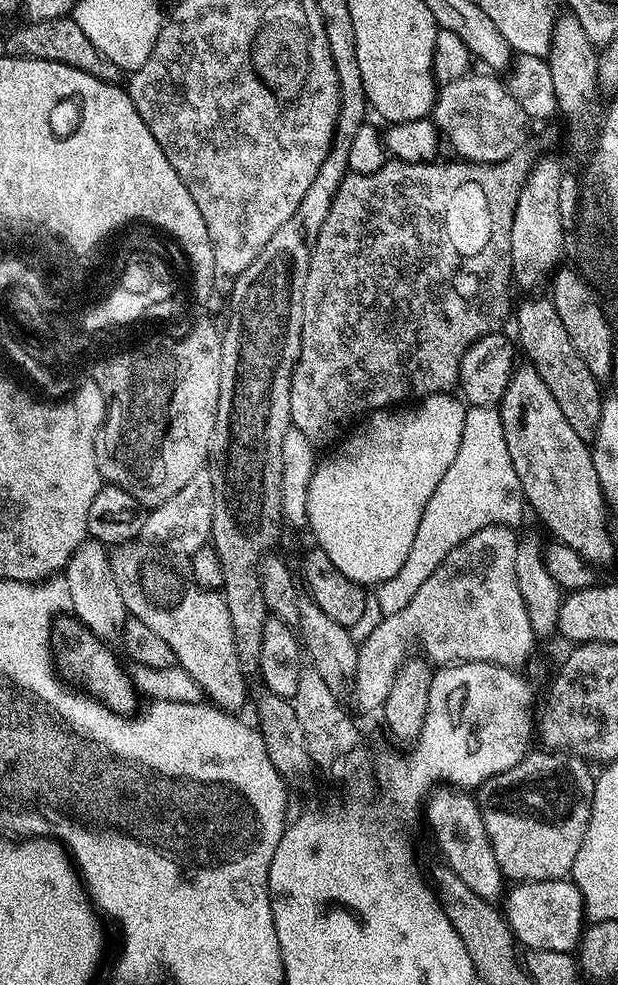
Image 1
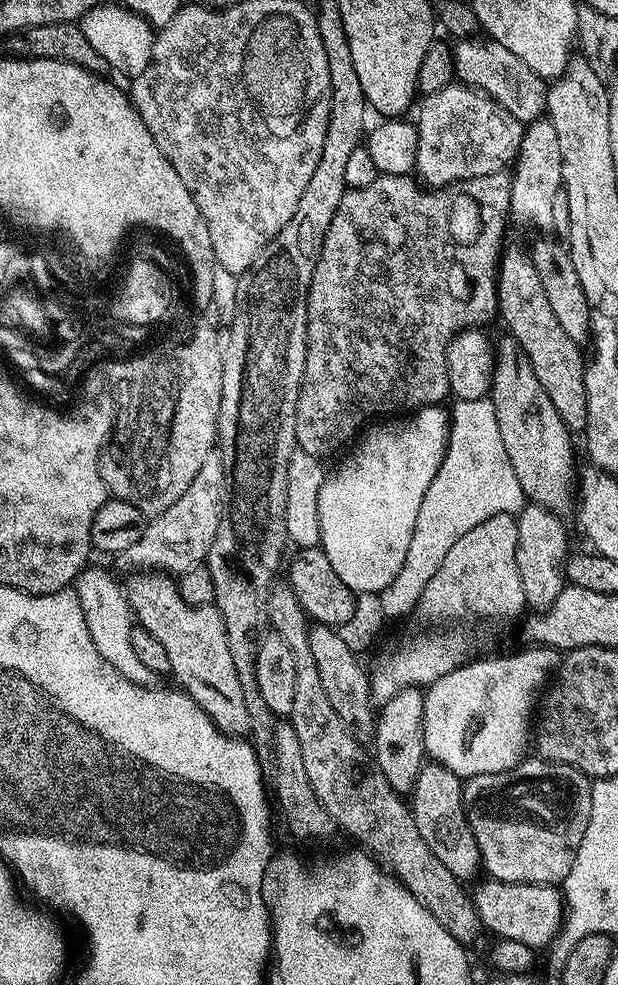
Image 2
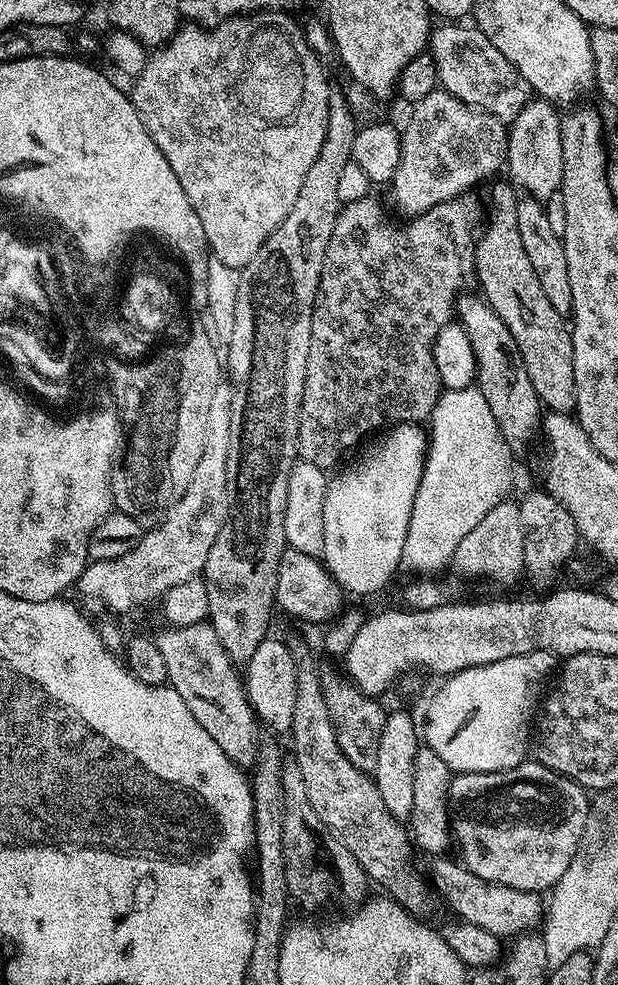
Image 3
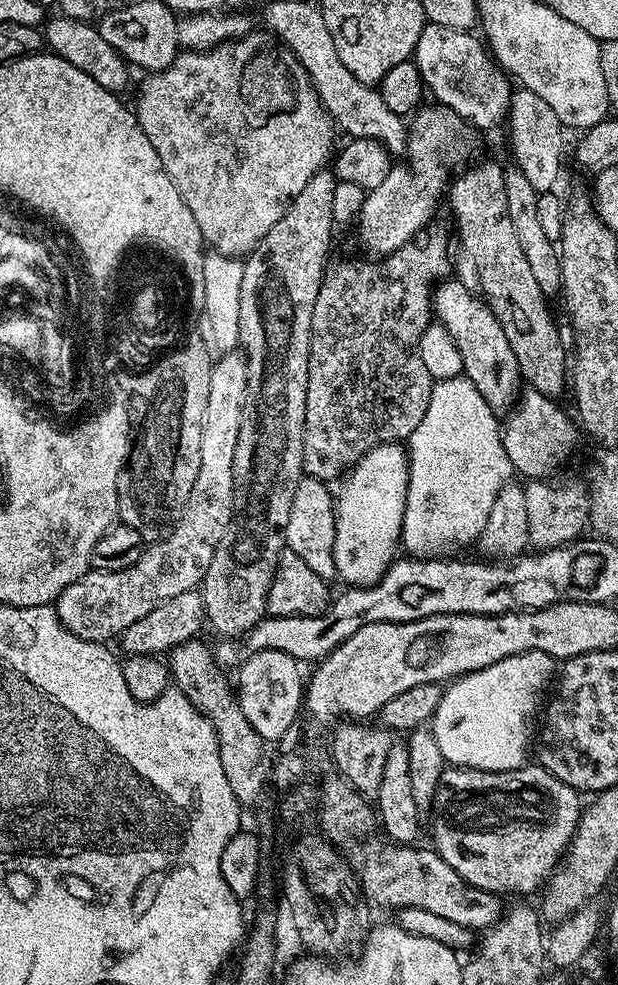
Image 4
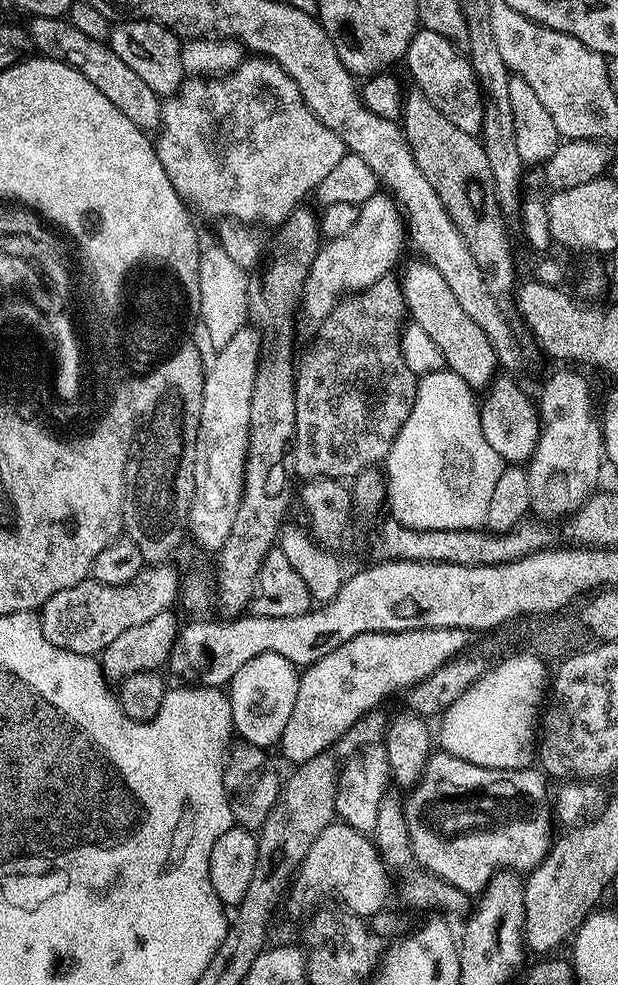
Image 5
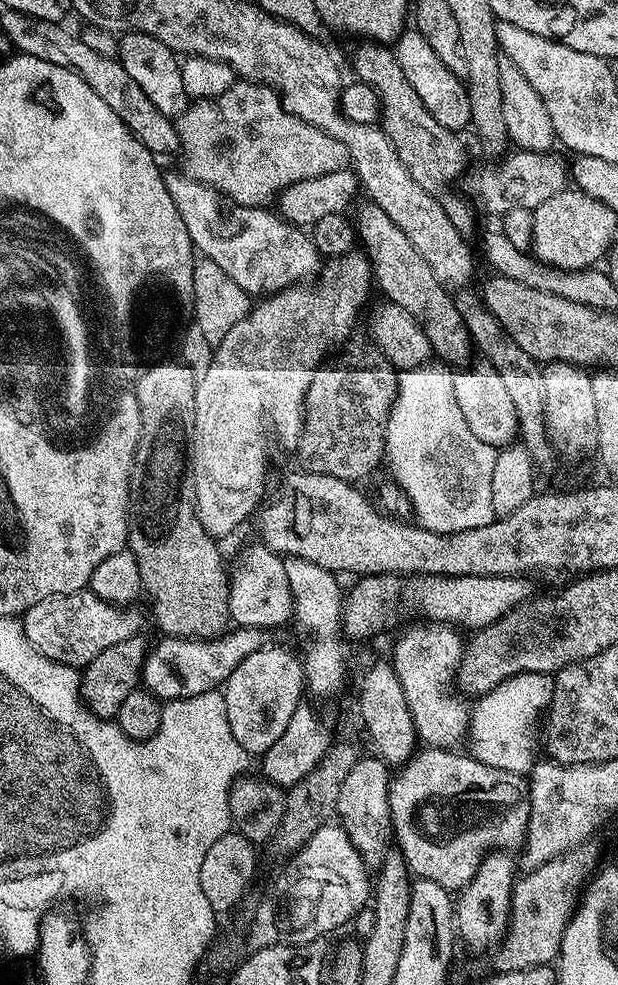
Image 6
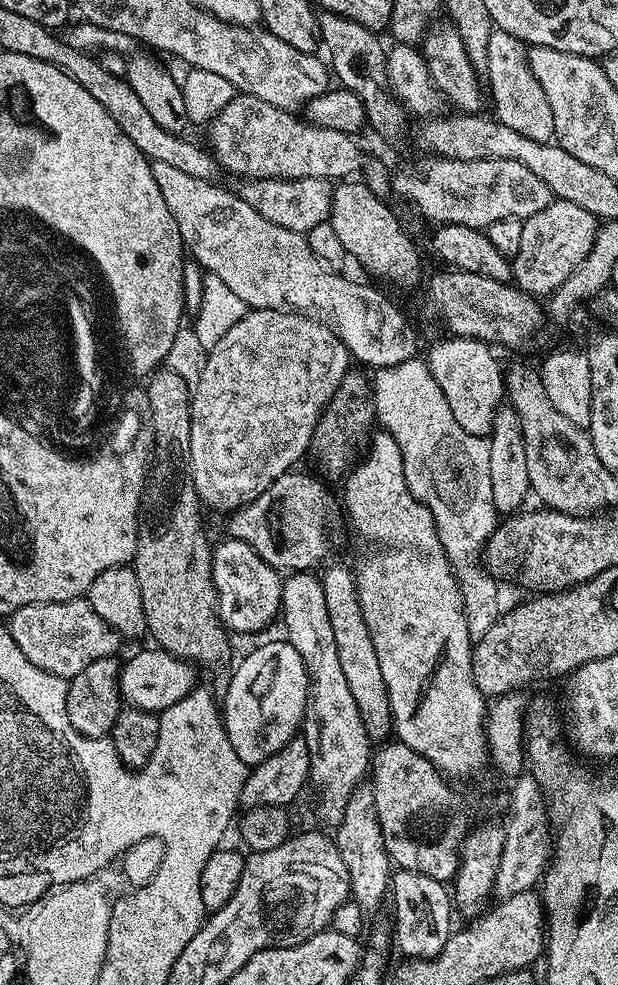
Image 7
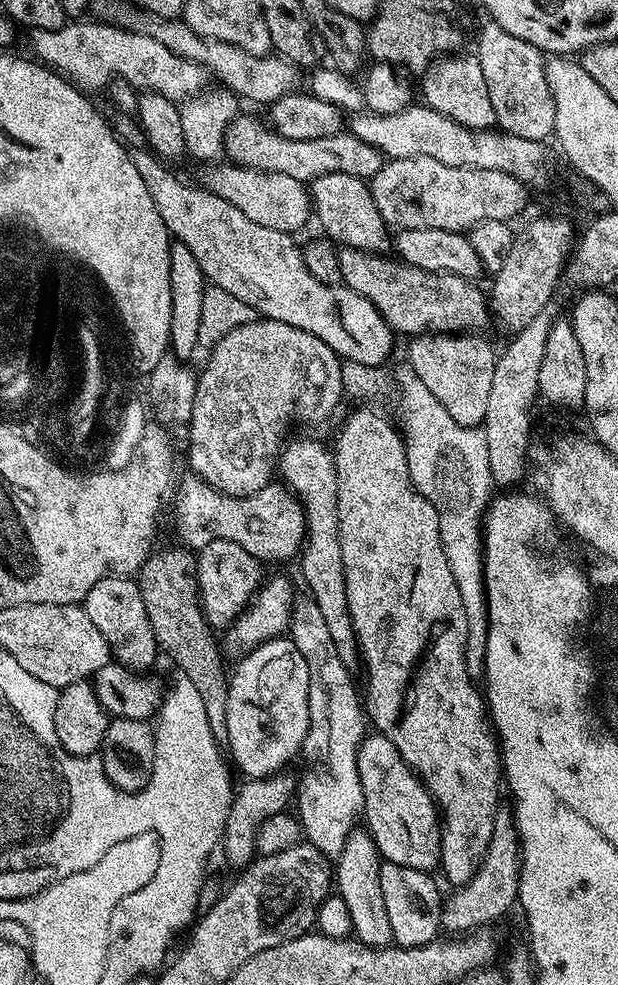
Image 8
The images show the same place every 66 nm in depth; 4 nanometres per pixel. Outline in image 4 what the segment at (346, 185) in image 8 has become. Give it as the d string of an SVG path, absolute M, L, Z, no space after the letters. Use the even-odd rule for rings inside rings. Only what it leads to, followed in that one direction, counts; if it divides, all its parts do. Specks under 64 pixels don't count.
M445 279L435 285L432 294L432 311L435 319L440 327L450 334L454 346L458 346L466 379L474 382L478 394L486 398L493 412L507 413L522 391L518 358L514 358L514 350L510 350L510 342L506 342L506 334L488 305L477 299L474 294L472 297L462 281L452 279Z

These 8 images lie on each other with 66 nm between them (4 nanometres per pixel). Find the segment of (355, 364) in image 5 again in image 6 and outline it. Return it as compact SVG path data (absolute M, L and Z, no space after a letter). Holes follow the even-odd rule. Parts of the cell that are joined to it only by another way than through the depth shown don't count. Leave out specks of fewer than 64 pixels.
M349 343L349 348L341 354L340 361L333 368L321 366L314 374L314 382L310 382L310 390L306 390L304 399L304 429L294 449L294 455L300 459L299 467L303 471L360 482L356 480L370 475L379 462L381 464L385 459L384 435L392 403L396 400L398 372L375 343L367 343Z

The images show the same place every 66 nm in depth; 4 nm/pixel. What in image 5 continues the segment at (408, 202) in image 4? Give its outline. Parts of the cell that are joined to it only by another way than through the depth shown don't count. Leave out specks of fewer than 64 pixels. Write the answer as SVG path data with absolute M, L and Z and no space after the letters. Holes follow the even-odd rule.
M377 194L372 196L365 204L359 205L360 213L358 222L354 222L354 227L342 238L324 240L320 248L316 251L315 258L308 271L308 278L304 283L304 295L302 297L302 316L313 322L326 319L334 310L334 306L339 304L345 296L361 292L363 288L374 286L383 276L389 275L396 264L396 259L400 256L400 250L406 245L406 225L401 209L395 200L387 194Z

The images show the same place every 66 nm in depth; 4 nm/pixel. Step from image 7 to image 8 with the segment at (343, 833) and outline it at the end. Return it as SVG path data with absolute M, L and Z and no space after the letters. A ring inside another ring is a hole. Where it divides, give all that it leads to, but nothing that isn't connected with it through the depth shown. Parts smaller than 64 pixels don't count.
M367 830L352 831L346 838L345 846L336 863L334 888L350 910L350 922L355 939L377 950L389 947L393 939L390 930L388 898L384 894L384 880L380 877L382 857L376 848L376 843L372 841L372 835Z

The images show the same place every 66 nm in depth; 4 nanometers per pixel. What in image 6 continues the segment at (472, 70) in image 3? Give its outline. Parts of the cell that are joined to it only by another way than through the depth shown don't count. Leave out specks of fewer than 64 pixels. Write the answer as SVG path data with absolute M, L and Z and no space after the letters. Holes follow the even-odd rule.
M415 28L407 29L396 41L394 51L406 80L417 90L430 114L447 129L455 132L462 131L464 127L467 129L471 123L467 85L460 82L459 75L453 69L447 68L438 59L425 36Z

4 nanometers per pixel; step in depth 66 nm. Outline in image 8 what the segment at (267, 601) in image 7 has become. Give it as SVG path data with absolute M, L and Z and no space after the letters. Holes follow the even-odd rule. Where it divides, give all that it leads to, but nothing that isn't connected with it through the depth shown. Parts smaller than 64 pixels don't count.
M215 540L199 549L196 556L196 585L200 591L200 605L204 617L213 630L227 630L243 614L252 597L260 590L261 561L255 560L238 542Z

